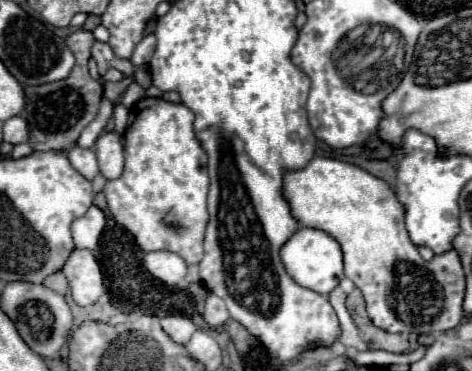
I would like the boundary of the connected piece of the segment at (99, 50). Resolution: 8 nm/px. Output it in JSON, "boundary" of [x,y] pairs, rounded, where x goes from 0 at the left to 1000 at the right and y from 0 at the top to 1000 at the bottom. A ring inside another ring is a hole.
{"boundary":[[[203,113],[203,119],[195,124],[195,156],[203,162],[208,194],[212,194],[216,205],[225,199],[229,183],[250,183],[250,189],[258,189],[258,194],[271,183],[271,178],[263,178],[263,167],[254,167],[254,162],[242,151],[237,129],[233,129],[229,119],[220,119],[220,113]]]}

